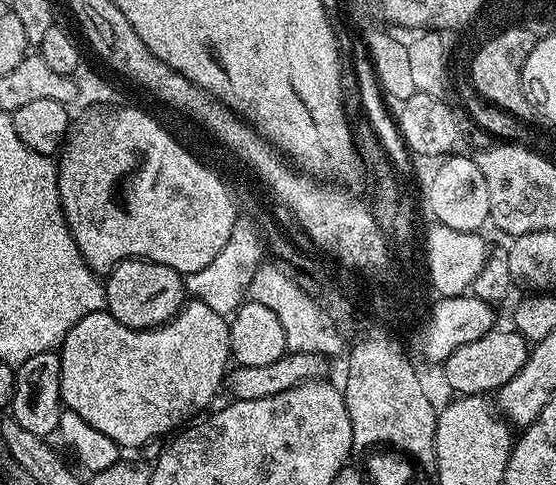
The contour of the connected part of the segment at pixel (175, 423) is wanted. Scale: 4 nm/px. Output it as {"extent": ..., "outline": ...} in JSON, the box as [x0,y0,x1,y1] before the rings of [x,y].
{"extent":[57,301,232,448],"outline":[[[188,301],[170,322],[166,322],[164,326],[157,326],[154,330],[134,330],[129,328],[116,320],[107,310],[93,311],[89,316],[82,318],[65,336],[62,346],[57,351],[59,363],[61,364],[62,405],[68,410],[77,412],[81,416],[81,420],[85,420],[90,426],[97,428],[97,432],[105,432],[105,436],[109,436],[109,440],[113,440],[120,448],[143,446],[146,442],[151,442],[154,438],[161,437],[162,434],[168,433],[167,435],[170,435],[172,432],[178,431],[180,427],[190,423],[196,416],[202,415],[208,409],[210,401],[213,400],[215,394],[220,393],[222,386],[219,385],[222,382],[224,385],[225,379],[229,374],[227,362],[230,363],[232,361],[231,324],[224,315],[218,314],[217,311],[209,308],[203,301],[191,301]]]}

